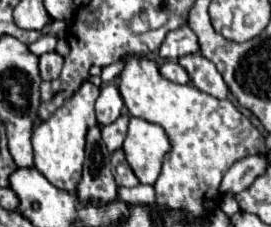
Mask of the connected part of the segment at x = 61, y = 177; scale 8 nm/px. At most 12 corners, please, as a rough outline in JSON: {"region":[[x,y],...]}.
{"region":[[100,88],[80,90],[32,132],[34,164],[74,192]]}

